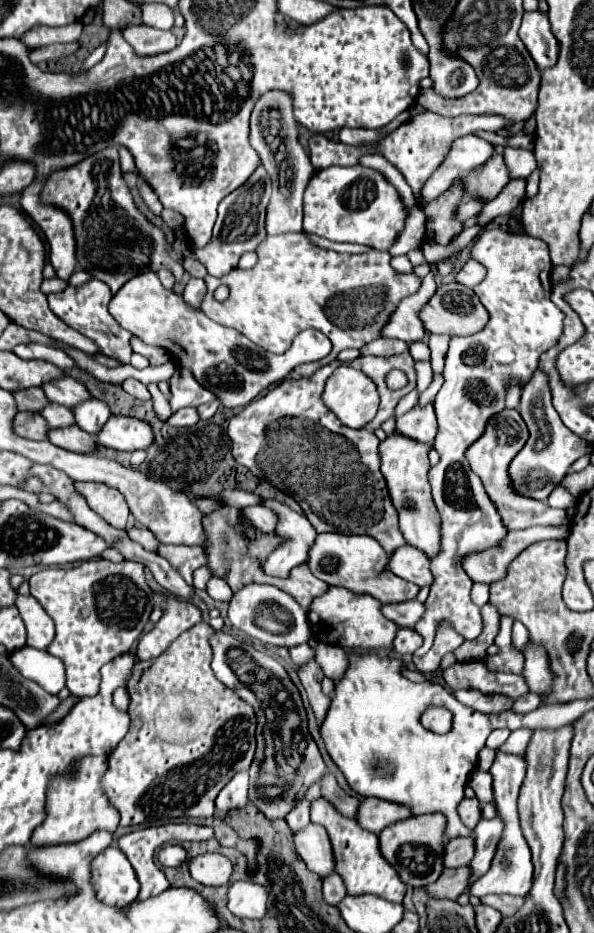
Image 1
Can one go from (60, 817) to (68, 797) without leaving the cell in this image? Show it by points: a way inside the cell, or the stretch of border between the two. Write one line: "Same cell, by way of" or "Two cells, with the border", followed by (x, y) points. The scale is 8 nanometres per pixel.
Same cell, by way of (65, 807)

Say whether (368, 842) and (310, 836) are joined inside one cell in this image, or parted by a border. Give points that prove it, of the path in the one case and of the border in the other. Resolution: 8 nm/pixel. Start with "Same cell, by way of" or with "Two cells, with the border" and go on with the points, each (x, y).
Two cells, with the border (312, 822), (314, 824), (321, 824), (323, 827), (325, 827), (327, 833), (329, 834), (330, 842), (332, 843), (334, 853), (335, 871)

